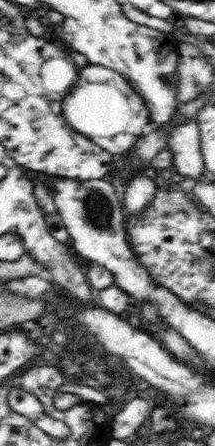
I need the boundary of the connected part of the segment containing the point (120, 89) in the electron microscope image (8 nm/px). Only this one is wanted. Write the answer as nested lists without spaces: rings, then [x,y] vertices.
[[[88,63],[79,67],[79,78],[71,92],[63,98],[62,109],[65,120],[75,132],[79,131],[112,155],[127,153],[150,122],[149,109],[143,97],[129,81],[117,71],[99,64]]]

